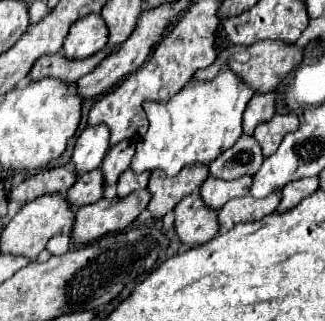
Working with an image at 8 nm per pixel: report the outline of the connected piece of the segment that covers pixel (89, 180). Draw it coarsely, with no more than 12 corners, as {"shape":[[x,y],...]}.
{"shape":[[100,169],[84,173],[66,193],[72,209],[96,203],[104,183]]}

